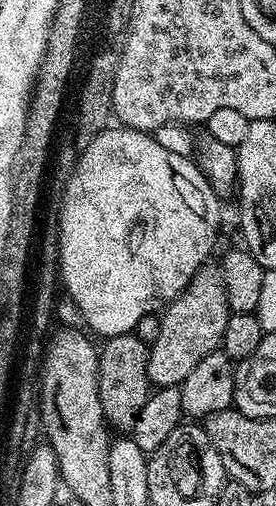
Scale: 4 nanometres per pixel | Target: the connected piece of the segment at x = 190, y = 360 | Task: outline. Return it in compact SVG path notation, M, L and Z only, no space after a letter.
M203 265L169 307L161 312L158 332L149 344L146 356L146 372L155 388L177 388L203 357L221 348L224 325L228 325L232 312L224 293L222 272L217 266L210 266Z

